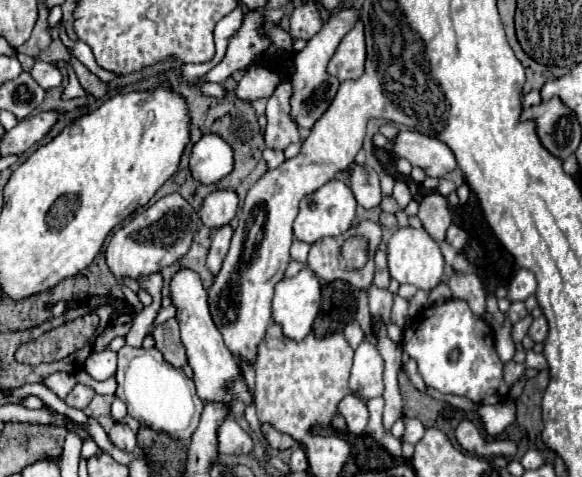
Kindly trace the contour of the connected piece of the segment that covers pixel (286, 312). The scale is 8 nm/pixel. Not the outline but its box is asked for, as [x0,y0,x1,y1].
[272,269,320,341]

